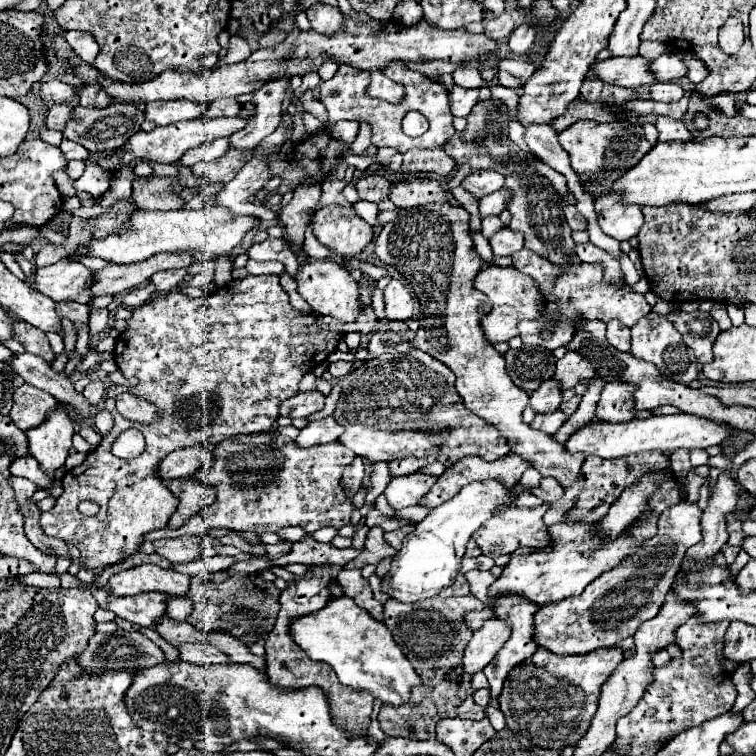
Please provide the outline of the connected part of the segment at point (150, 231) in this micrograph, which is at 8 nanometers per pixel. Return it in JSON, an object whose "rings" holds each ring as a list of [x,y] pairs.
{"rings":[[[202,208],[202,210],[174,210],[174,212],[148,212],[138,210],[132,216],[130,228],[120,234],[112,234],[104,240],[90,240],[90,252],[108,262],[142,262],[158,252],[176,252],[176,250],[192,250],[200,252],[204,260],[212,260],[224,254],[230,254],[244,234],[252,228],[260,226],[260,218],[256,216],[230,216],[226,208]]]}

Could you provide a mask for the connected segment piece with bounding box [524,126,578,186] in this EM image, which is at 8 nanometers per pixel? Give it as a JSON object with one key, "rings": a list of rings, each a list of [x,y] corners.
{"rings":[[[530,126],[526,128],[524,140],[542,162],[546,162],[550,168],[566,176],[568,186],[578,184],[578,176],[572,172],[568,154],[562,152],[562,146],[558,144],[558,138],[552,126]]]}

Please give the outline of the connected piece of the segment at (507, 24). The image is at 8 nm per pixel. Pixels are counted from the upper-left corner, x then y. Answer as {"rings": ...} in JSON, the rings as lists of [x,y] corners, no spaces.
{"rings":[[[504,12],[502,16],[494,18],[494,20],[488,20],[486,22],[486,30],[484,34],[490,36],[492,40],[502,40],[502,38],[508,38],[512,32],[514,32],[514,20],[508,12]]]}

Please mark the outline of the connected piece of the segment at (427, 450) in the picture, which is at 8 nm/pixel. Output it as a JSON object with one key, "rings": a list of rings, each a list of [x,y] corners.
{"rings":[[[422,350],[408,354],[382,354],[342,378],[342,394],[334,420],[346,428],[338,438],[356,456],[370,462],[444,454],[452,462],[462,456],[496,460],[510,454],[506,438],[486,420],[468,412],[454,388],[454,372]]]}

